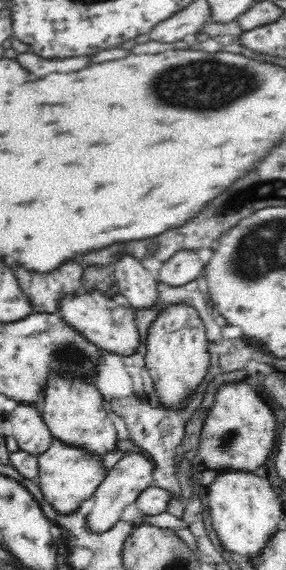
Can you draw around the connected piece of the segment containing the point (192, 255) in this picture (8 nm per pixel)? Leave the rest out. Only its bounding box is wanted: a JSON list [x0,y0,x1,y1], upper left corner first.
[157,250,205,286]

